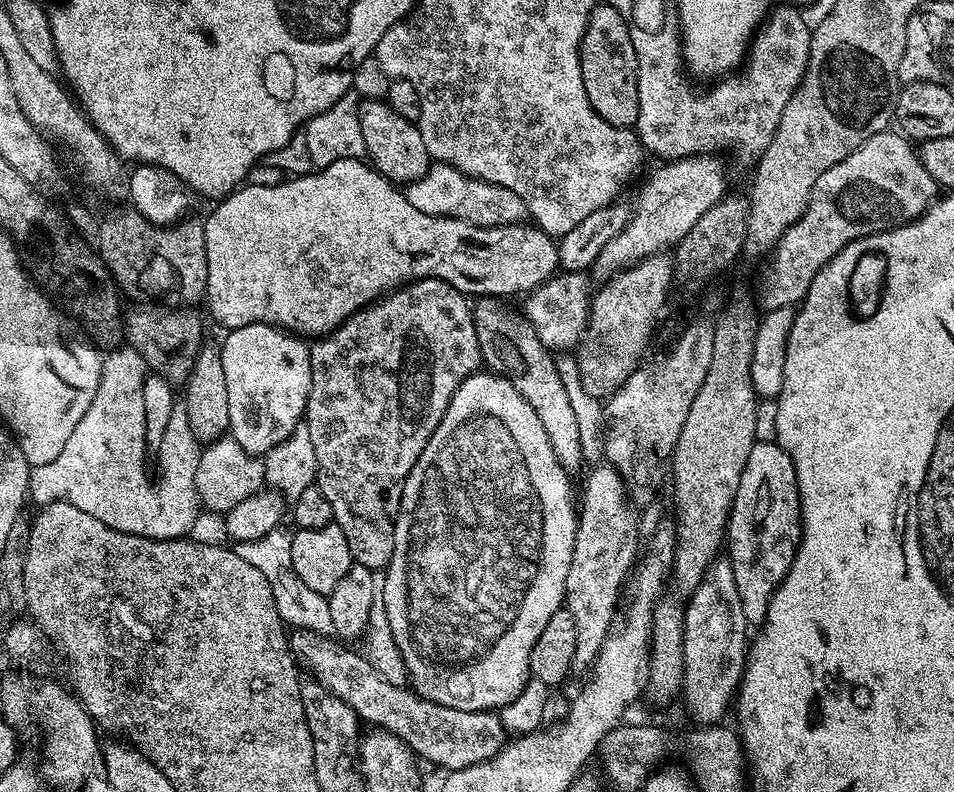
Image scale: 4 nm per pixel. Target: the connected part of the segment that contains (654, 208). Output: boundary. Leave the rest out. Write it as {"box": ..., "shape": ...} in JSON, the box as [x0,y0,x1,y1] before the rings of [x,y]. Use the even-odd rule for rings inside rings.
{"box":[591,154,726,282],"shape":[[[701,154],[661,163],[659,165],[661,168],[645,182],[644,189],[640,192],[640,201],[637,202],[636,208],[634,204],[634,211],[629,215],[628,225],[618,234],[614,234],[614,238],[610,242],[606,242],[606,246],[602,246],[598,258],[592,263],[591,275],[593,277],[596,275],[597,281],[600,282],[610,280],[617,272],[634,267],[639,260],[675,249],[680,240],[686,238],[686,234],[690,234],[690,226],[694,226],[694,222],[698,222],[698,218],[702,218],[702,214],[706,214],[706,210],[710,210],[710,206],[714,206],[726,195],[724,172],[716,160],[719,159],[715,155]]]}

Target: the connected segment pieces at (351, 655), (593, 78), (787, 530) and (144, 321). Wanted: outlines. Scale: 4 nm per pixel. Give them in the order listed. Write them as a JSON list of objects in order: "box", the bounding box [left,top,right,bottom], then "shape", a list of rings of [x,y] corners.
[{"box":[290,630,506,772],"shape":[[[296,630],[291,633],[290,647],[312,667],[311,675],[342,702],[356,711],[361,721],[379,726],[385,732],[400,736],[417,757],[422,750],[440,750],[437,769],[454,772],[475,763],[486,762],[499,754],[506,744],[506,729],[495,711],[471,712],[454,710],[450,706],[424,700],[408,686],[394,686],[378,674],[367,655],[351,652],[339,639],[331,635]]]},{"box":[580,2,638,128],"shape":[[[607,2],[597,3],[596,9],[590,14],[588,25],[584,31],[584,37],[580,43],[580,65],[582,66],[582,82],[586,86],[586,96],[590,98],[590,106],[606,122],[610,122],[619,128],[632,128],[638,118],[638,62],[636,61],[636,51],[634,50],[634,42],[630,42],[628,21],[625,20],[623,14],[621,14],[617,8],[610,6]]]},{"box":[726,443,800,626],"shape":[[[756,443],[750,450],[750,458],[746,458],[746,470],[742,470],[742,482],[738,482],[738,494],[732,503],[726,529],[726,557],[733,566],[734,581],[735,585],[738,586],[738,598],[742,598],[742,614],[746,614],[749,625],[759,626],[764,623],[764,619],[768,613],[770,598],[776,593],[777,586],[780,585],[784,580],[784,575],[790,570],[798,545],[800,545],[800,495],[798,494],[798,478],[794,470],[794,462],[786,454],[786,450],[780,448],[779,444]]]},{"box":[122,302,204,386],"shape":[[[136,302],[133,308],[123,313],[122,332],[127,343],[144,359],[145,365],[155,375],[164,377],[169,384],[180,386],[187,381],[188,375],[199,354],[202,341],[200,335],[204,328],[200,316],[188,306],[169,306],[164,302]]]}]

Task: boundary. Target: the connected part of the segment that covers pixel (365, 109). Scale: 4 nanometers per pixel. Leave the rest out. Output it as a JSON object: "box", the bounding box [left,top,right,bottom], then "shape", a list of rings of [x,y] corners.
{"box":[359,100,430,186],"shape":[[[364,100],[359,107],[366,156],[372,167],[400,186],[407,186],[413,180],[422,178],[428,169],[430,157],[419,127],[398,115],[384,100]]]}

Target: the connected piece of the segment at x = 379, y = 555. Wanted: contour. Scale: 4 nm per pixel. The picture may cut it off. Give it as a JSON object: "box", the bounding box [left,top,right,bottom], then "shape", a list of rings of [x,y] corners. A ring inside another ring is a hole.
{"box":[302,278,481,570],"shape":[[[431,278],[411,281],[389,292],[379,302],[373,302],[366,305],[365,308],[360,308],[349,320],[342,322],[332,332],[319,337],[311,345],[312,385],[308,391],[308,405],[304,408],[302,420],[310,430],[310,442],[314,442],[314,458],[316,459],[314,483],[322,490],[322,494],[326,494],[326,498],[330,502],[332,519],[340,527],[342,534],[346,534],[346,542],[350,546],[355,563],[373,570],[387,569],[394,554],[394,530],[396,529],[396,519],[400,513],[404,479],[408,477],[410,470],[418,462],[422,450],[426,450],[426,442],[430,442],[438,422],[442,422],[442,418],[450,406],[450,398],[454,398],[460,383],[481,371],[481,368],[480,343],[476,333],[476,322],[472,318],[469,297],[454,286],[450,286],[445,280]]]}

